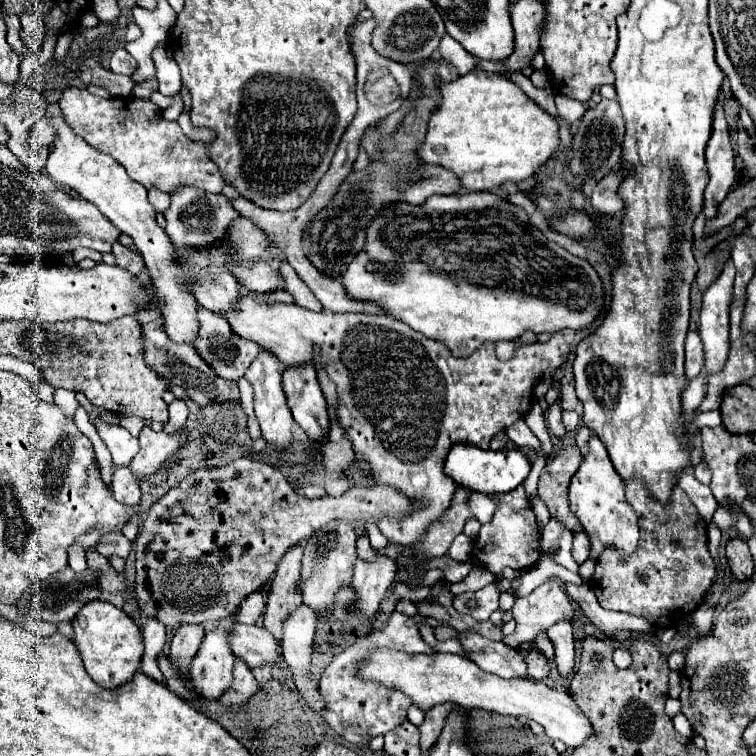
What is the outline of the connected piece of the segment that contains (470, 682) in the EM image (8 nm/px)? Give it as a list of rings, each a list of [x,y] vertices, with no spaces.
[[[376,648],[372,650],[372,656],[368,658],[368,662],[360,666],[360,676],[364,680],[378,680],[386,686],[400,688],[422,710],[430,710],[432,706],[438,706],[444,702],[452,702],[468,710],[480,708],[480,710],[496,712],[504,716],[532,718],[544,726],[546,734],[552,740],[562,740],[568,748],[580,748],[580,744],[584,744],[584,740],[592,736],[590,720],[580,712],[580,708],[568,696],[568,692],[550,688],[544,682],[534,682],[528,678],[504,680],[500,676],[480,670],[472,660],[462,658],[458,654],[406,656],[404,652]]]

